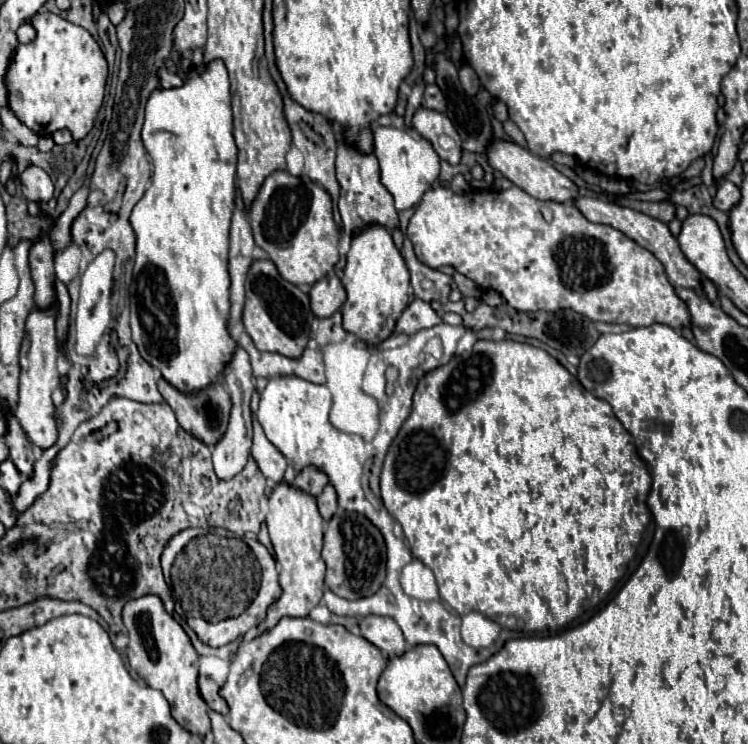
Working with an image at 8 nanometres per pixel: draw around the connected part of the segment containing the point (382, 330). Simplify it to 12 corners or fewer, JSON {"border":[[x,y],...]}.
{"border":[[390,232],[352,236],[344,330],[386,340],[408,306],[410,274]]}

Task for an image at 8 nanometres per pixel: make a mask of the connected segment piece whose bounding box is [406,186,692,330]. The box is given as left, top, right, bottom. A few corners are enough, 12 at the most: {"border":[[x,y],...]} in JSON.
{"border":[[430,188],[406,236],[518,312],[690,328],[572,202]]}

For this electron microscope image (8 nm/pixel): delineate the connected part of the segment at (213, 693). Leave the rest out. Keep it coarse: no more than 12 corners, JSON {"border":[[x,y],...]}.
{"border":[[208,676],[198,678],[198,690],[204,702],[228,714],[224,698],[218,696],[218,684]]}

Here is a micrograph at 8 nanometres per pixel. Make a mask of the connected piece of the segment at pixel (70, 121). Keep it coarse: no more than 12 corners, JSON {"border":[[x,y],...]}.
{"border":[[48,10],[6,74],[38,136],[82,140],[104,100],[98,42]]}

